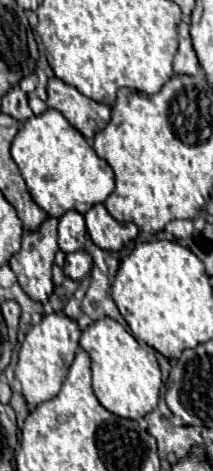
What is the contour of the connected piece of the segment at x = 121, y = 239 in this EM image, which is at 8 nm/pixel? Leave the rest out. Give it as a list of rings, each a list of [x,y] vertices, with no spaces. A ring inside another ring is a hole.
[[[93,205],[85,213],[85,219],[87,217],[89,217],[87,231],[93,243],[103,251],[121,251],[139,233],[139,229],[133,223],[117,223],[103,205]]]

